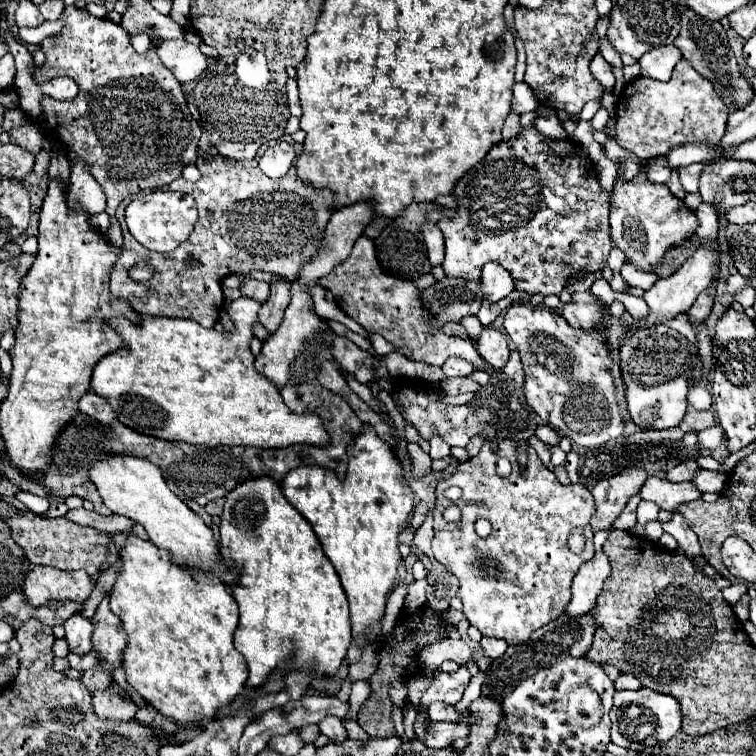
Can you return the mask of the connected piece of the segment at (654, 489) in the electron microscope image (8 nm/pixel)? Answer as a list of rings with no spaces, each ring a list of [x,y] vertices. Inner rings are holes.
[[[650,476],[640,490],[642,500],[650,500],[664,510],[676,510],[682,502],[690,502],[700,496],[702,492],[692,482],[668,482],[656,476]]]

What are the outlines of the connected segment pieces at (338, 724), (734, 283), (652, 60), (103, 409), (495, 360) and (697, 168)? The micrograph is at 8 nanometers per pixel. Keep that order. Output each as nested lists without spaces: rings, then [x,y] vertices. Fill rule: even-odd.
[[[328,716],[328,718],[324,718],[318,726],[320,726],[320,732],[322,732],[324,736],[330,738],[330,742],[334,742],[334,744],[342,744],[342,742],[346,740],[344,722],[342,722],[340,718],[336,718],[336,716]]]
[[[734,274],[734,276],[730,276],[726,280],[726,286],[728,286],[728,294],[734,296],[734,294],[738,294],[746,286],[746,278],[742,278],[740,274]]]
[[[674,44],[660,46],[656,50],[650,50],[648,54],[644,54],[640,58],[642,76],[668,82],[670,76],[672,76],[674,66],[678,64],[678,60],[682,60],[682,54],[680,54],[680,50]]]
[[[88,392],[80,398],[80,412],[88,414],[94,420],[100,420],[102,424],[112,424],[116,420],[116,414],[106,398],[100,398],[94,392]]]
[[[482,326],[482,332],[476,338],[476,350],[496,370],[502,370],[510,356],[506,336],[492,326]]]
[[[692,164],[692,166],[680,166],[678,176],[686,192],[698,192],[698,180],[704,164]]]

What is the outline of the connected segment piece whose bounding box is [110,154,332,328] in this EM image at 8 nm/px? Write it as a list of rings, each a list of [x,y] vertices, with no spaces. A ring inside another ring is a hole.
[[[258,154],[254,160],[248,160],[248,162],[238,162],[238,160],[230,160],[230,158],[224,158],[224,156],[214,156],[212,162],[198,160],[196,166],[202,172],[200,180],[188,182],[184,178],[176,178],[172,184],[166,186],[171,191],[186,192],[186,194],[194,196],[194,200],[198,202],[198,222],[196,222],[190,238],[168,254],[158,254],[158,252],[144,250],[144,246],[140,246],[132,238],[132,234],[128,232],[124,221],[124,211],[126,206],[138,194],[124,199],[116,211],[124,240],[122,254],[116,262],[116,266],[112,268],[112,280],[110,280],[112,294],[118,296],[118,298],[126,298],[142,316],[190,318],[190,320],[196,320],[198,324],[202,324],[204,328],[212,328],[218,322],[220,312],[222,312],[222,304],[224,304],[222,286],[220,286],[222,278],[226,278],[230,274],[262,270],[262,272],[268,272],[268,274],[280,274],[288,280],[294,280],[298,276],[302,264],[306,264],[316,254],[316,250],[320,248],[320,238],[322,238],[324,226],[330,218],[330,208],[328,206],[332,202],[332,192],[330,190],[314,190],[310,184],[304,184],[296,176],[296,168],[288,170],[288,174],[284,178],[272,180],[258,168],[260,156],[262,154]],[[188,256],[194,256],[200,264],[190,266],[186,262]],[[130,262],[150,262],[152,264],[154,274],[148,282],[142,282],[144,288],[136,288],[136,282],[126,278]]]

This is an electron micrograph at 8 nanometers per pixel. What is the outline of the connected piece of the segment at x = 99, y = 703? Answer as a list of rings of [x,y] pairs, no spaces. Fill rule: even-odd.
[[[106,688],[92,694],[92,706],[98,718],[114,720],[114,722],[128,722],[136,714],[136,706],[132,700],[122,700],[114,690]]]

